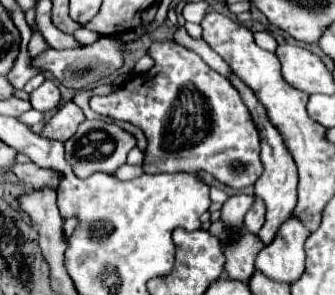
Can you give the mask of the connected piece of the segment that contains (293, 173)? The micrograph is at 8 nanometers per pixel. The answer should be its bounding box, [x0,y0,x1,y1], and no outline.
[231,76,297,244]

